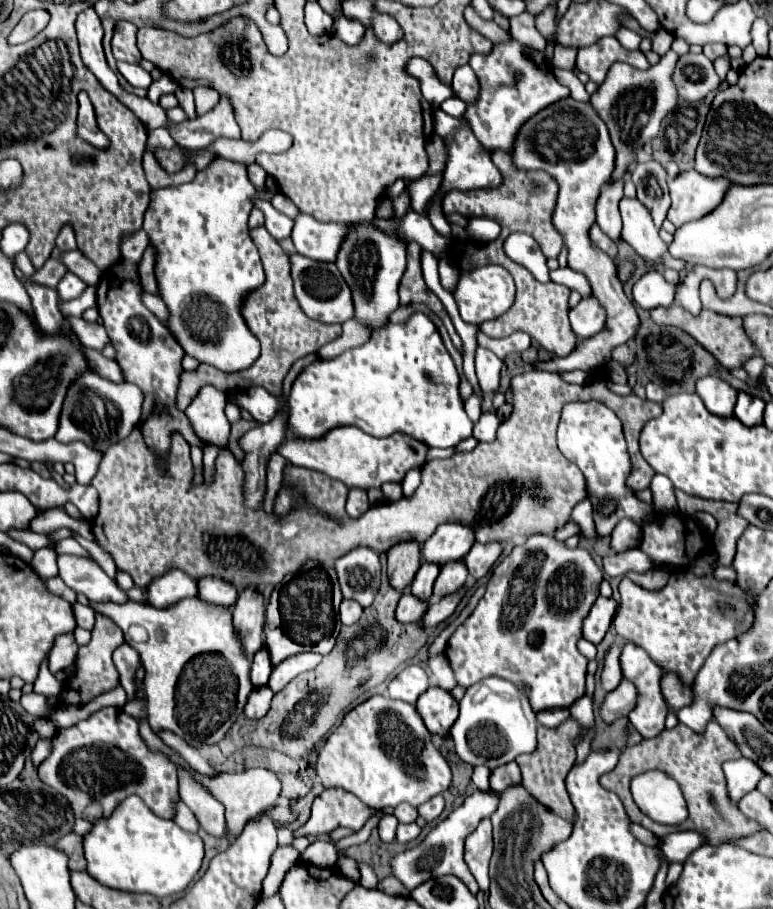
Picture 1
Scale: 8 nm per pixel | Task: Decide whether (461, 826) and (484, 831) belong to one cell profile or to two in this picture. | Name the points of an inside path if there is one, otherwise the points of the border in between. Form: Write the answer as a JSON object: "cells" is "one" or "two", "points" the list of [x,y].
{"cells":"two","points":[[480,890],[476,878],[474,878],[470,868],[468,868],[468,864],[464,860],[465,841],[484,818],[490,817]]}

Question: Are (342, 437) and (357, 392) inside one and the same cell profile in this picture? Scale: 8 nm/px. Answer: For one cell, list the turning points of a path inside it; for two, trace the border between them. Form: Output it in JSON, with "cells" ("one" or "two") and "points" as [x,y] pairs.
{"cells":"two","points":[[303,440],[319,440],[326,436],[330,430],[334,430],[334,428],[348,426],[360,428],[360,430],[363,430],[370,436],[384,438]]}

